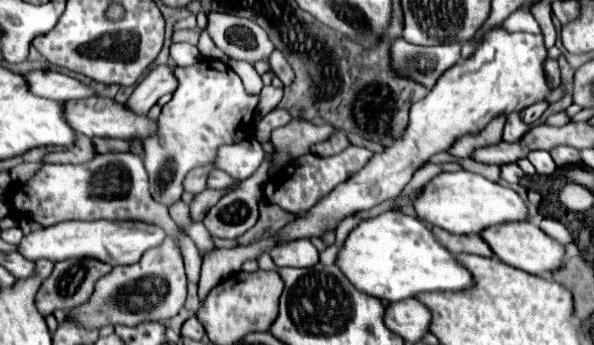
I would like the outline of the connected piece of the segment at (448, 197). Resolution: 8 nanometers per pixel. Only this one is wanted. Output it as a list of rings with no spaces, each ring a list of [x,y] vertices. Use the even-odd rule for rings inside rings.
[[[470,171],[440,173],[432,177],[424,185],[424,197],[416,201],[414,209],[422,221],[430,225],[438,225],[450,233],[460,233],[460,235],[480,233],[482,229],[504,223],[504,221],[522,221],[528,215],[526,203],[520,199],[520,195],[514,189],[492,183],[482,175],[470,173]]]

